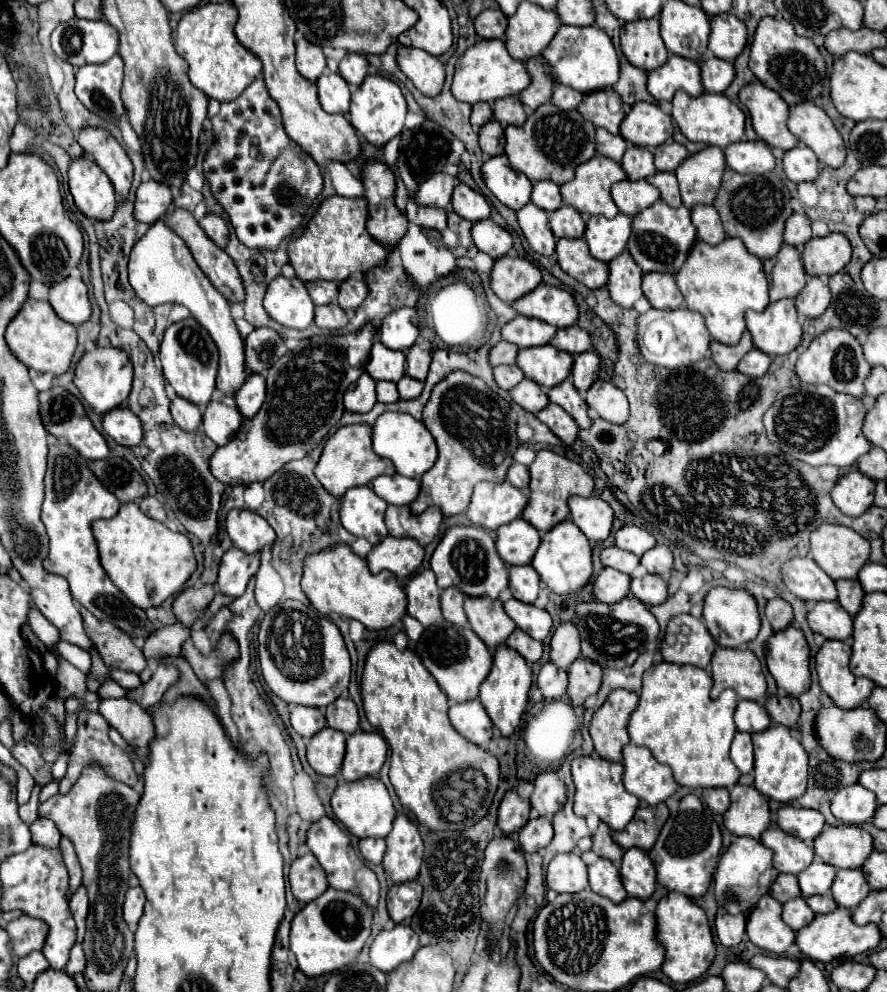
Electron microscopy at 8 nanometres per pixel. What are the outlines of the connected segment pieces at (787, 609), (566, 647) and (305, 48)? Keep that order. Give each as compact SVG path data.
M772 599L772 601L768 601L764 613L766 613L768 621L772 623L774 631L782 631L782 629L790 627L792 621L794 621L792 605L788 601L784 601L784 599Z
M562 623L550 641L550 659L560 665L562 669L568 669L572 661L580 657L580 633L574 623Z
M298 39L296 41L296 69L300 71L302 77L316 83L318 77L326 69L326 57L324 57L322 49L312 45L306 39Z

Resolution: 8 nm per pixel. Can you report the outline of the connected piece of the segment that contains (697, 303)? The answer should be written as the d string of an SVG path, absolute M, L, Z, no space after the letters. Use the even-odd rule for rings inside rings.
M728 237L720 245L696 241L680 273L676 273L676 285L684 295L686 307L702 313L710 335L726 345L736 345L736 341L740 341L746 331L744 313L748 309L762 311L770 303L768 279L762 261L748 253L744 243L736 237Z

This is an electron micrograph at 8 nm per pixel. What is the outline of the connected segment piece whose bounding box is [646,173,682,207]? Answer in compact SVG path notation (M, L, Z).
M656 173L652 177L646 177L648 183L656 185L660 189L662 201L666 201L672 207L680 207L682 199L680 199L680 191L678 191L678 181L674 173Z

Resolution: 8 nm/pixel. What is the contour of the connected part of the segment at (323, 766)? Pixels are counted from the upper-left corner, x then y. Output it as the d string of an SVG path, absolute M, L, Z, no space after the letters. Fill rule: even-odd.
M324 727L308 743L308 763L320 775L340 773L344 753L346 753L346 735L332 727Z

